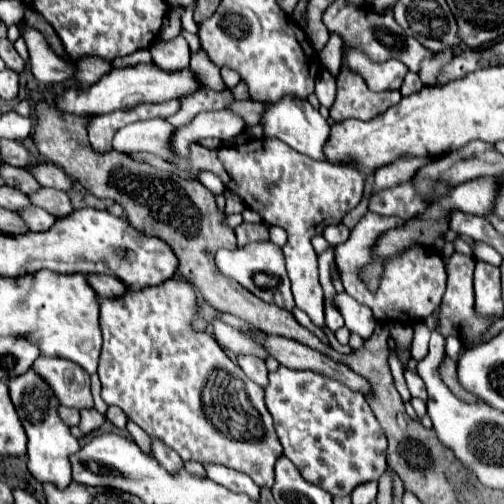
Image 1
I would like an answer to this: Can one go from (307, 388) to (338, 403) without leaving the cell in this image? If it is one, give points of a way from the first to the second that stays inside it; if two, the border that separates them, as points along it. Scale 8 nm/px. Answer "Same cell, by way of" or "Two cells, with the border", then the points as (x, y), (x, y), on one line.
Same cell, by way of (322, 395)

